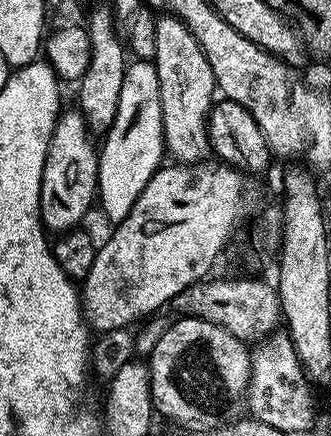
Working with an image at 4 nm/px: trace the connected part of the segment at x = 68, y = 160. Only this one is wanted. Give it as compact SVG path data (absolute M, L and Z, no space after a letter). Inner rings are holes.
M78 110L60 111L59 119L55 122L55 129L49 142L47 157L43 163L43 177L41 178L41 194L39 195L39 217L43 219L43 227L48 233L58 234L78 229L79 224L87 216L91 203L96 203L97 193L101 188L99 180L99 156L95 153L93 133L87 126L87 119Z

